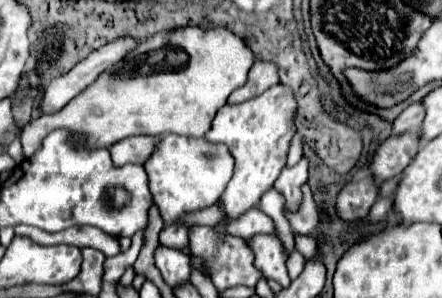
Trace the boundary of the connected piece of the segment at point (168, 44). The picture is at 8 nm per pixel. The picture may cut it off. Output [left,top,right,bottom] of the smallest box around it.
[22,26,256,158]

